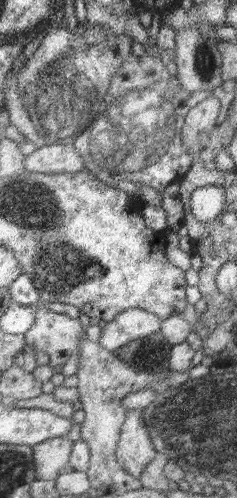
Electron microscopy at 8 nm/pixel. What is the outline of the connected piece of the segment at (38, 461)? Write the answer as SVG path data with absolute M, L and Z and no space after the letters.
M66 436L51 438L32 447L38 480L55 481L70 469L73 448L74 442Z

